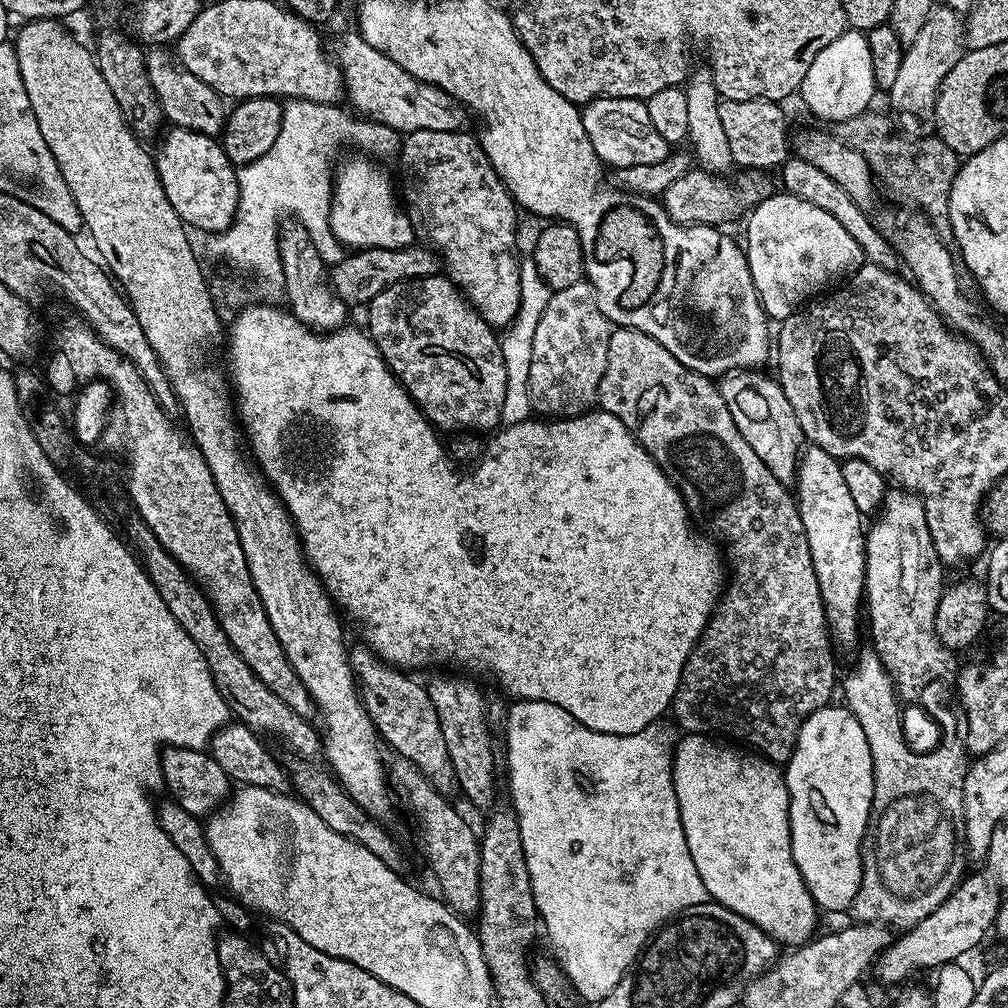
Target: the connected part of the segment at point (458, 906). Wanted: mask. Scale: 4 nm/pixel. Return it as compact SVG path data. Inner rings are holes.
M393 759L390 764L390 776L394 781L394 792L400 800L416 815L420 823L420 832L424 835L424 844L428 847L428 860L432 863L432 872L440 883L442 899L457 916L475 917L480 911L480 842L478 832L471 828L458 813L452 809L452 800L443 796L428 781L426 774L414 766L414 762Z

